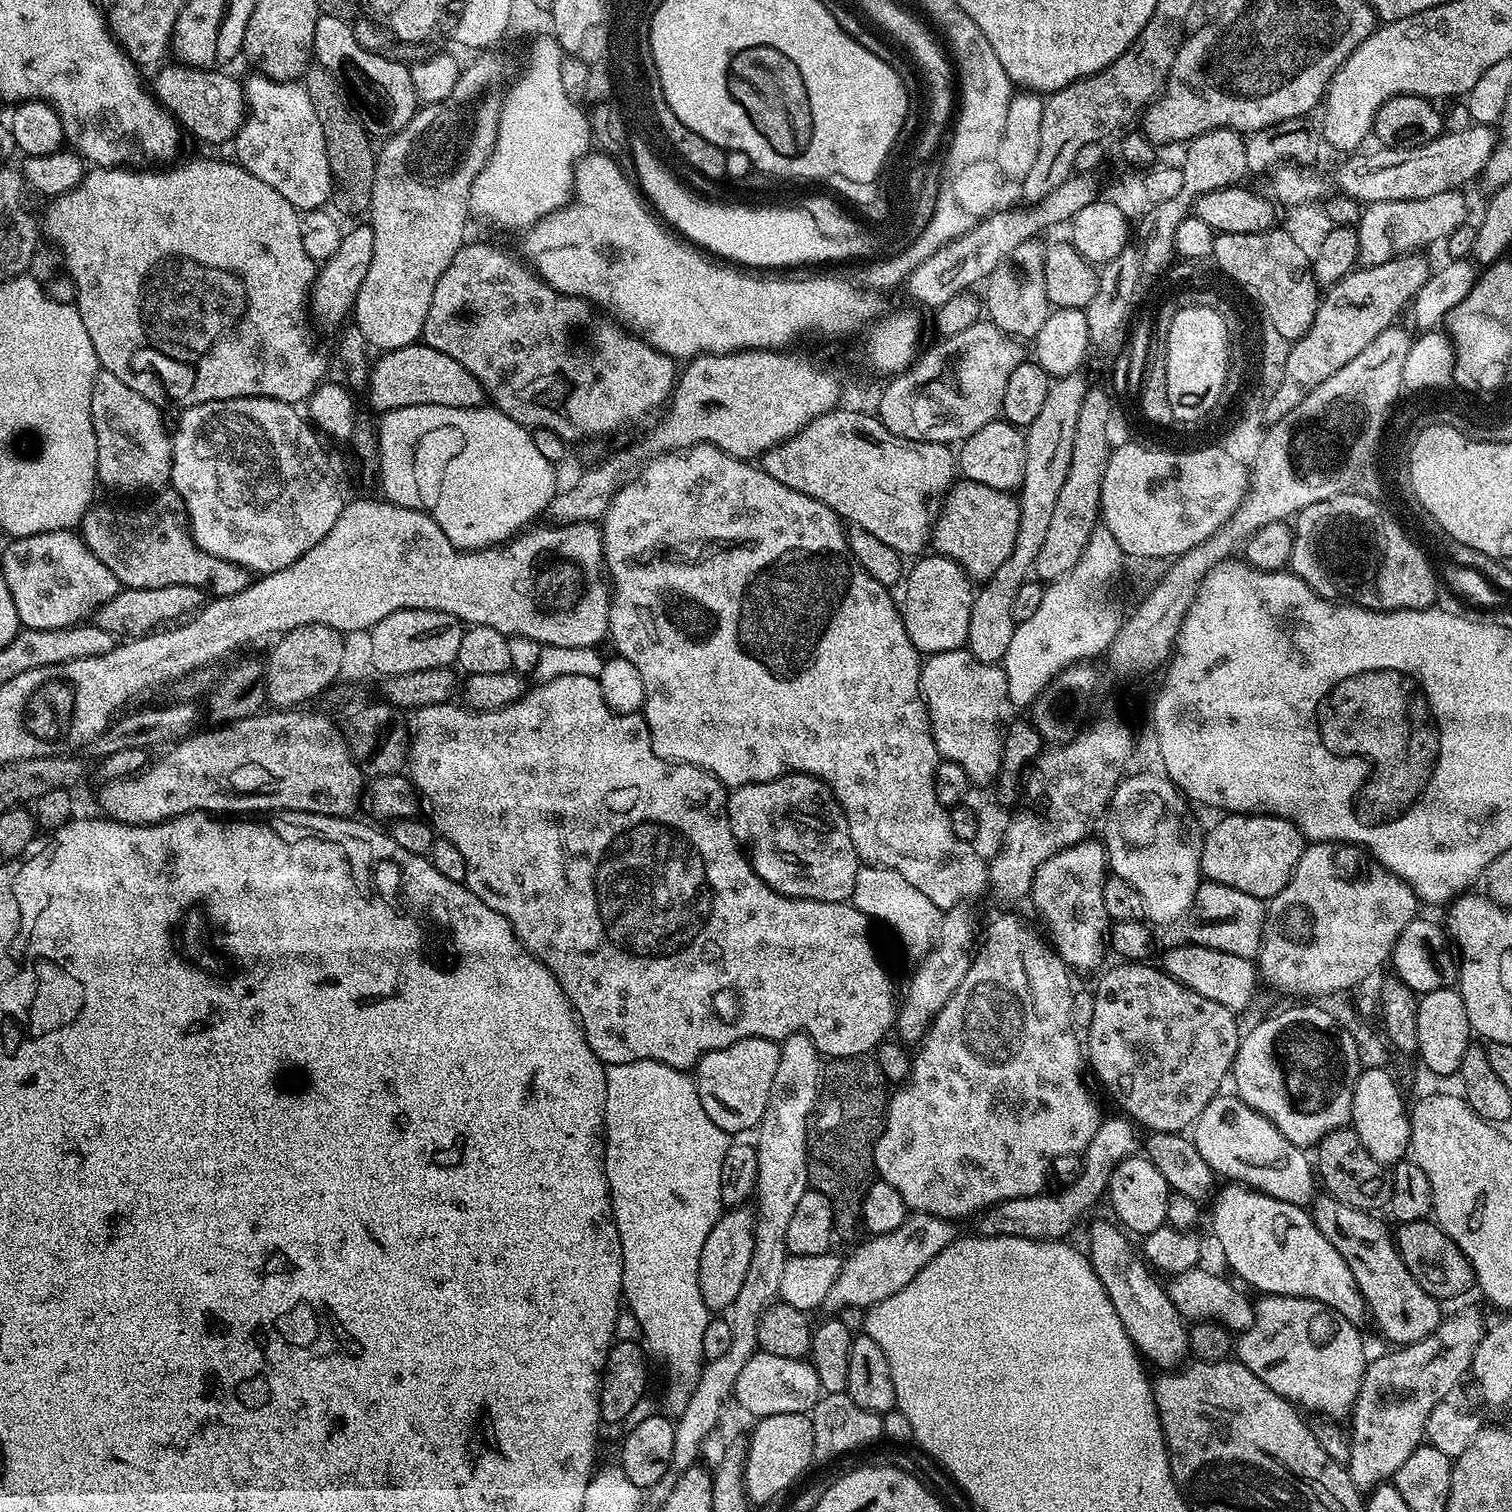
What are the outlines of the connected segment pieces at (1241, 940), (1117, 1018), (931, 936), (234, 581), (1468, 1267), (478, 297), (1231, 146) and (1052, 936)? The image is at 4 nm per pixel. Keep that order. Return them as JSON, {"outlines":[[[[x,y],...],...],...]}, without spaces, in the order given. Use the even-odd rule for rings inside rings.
{"outlines":[[[[1204,880],[1194,894],[1190,909],[1191,943],[1252,960],[1259,953],[1260,943],[1264,941],[1265,915],[1265,901],[1250,894],[1242,894],[1242,890],[1234,890],[1232,886],[1222,886],[1213,880]]],[[[1116,962],[1116,965],[1097,982],[1094,987],[1094,1018],[1086,1030],[1086,1060],[1090,1065],[1090,1072],[1100,1079],[1100,1084],[1112,1095],[1112,1100],[1121,1108],[1119,1110],[1129,1120],[1135,1122],[1141,1129],[1148,1128],[1153,1132],[1179,1132],[1191,1129],[1196,1120],[1206,1110],[1208,1103],[1217,1096],[1224,1084],[1224,1079],[1229,1079],[1232,1063],[1236,1060],[1236,1052],[1240,1049],[1242,1028],[1236,1025],[1237,1013],[1218,1002],[1210,1002],[1210,998],[1202,998],[1202,994],[1194,994],[1186,986],[1182,986],[1174,977],[1168,975],[1163,967],[1151,968],[1148,962]]],[[[862,866],[855,876],[851,903],[869,918],[888,924],[900,936],[903,944],[917,956],[931,947],[942,922],[942,910],[930,902],[926,894],[914,888],[896,871],[875,866]]],[[[175,490],[157,491],[151,498],[153,500],[137,512],[93,506],[82,521],[86,546],[102,566],[110,566],[114,578],[118,578],[124,588],[194,586],[212,598],[248,589],[254,579],[252,572],[200,548],[192,537],[186,506]]],[[[1431,1219],[1399,1225],[1395,1229],[1394,1239],[1396,1242],[1396,1251],[1400,1253],[1406,1270],[1410,1270],[1414,1282],[1418,1282],[1418,1286],[1422,1286],[1422,1290],[1426,1290],[1426,1294],[1430,1294],[1437,1302],[1452,1300],[1455,1296],[1462,1295],[1468,1287],[1473,1287],[1472,1264],[1466,1258],[1466,1254],[1462,1254],[1462,1250],[1456,1243],[1442,1231],[1439,1224],[1433,1222]]],[[[465,243],[464,247],[458,250],[458,254],[454,254],[450,266],[446,266],[442,278],[438,278],[438,286],[434,286],[434,298],[430,298],[430,310],[426,310],[426,322],[422,333],[423,343],[442,354],[450,354],[454,362],[466,366],[466,370],[470,370],[470,374],[478,378],[491,407],[514,418],[514,422],[518,422],[523,428],[554,430],[554,434],[558,434],[565,442],[573,442],[572,440],[582,440],[586,436],[598,436],[614,428],[620,428],[628,419],[636,420],[639,416],[646,415],[650,408],[656,407],[663,400],[665,403],[671,397],[672,389],[678,379],[678,364],[673,357],[663,356],[656,348],[652,348],[642,339],[627,334],[609,319],[600,318],[604,320],[596,321],[592,317],[593,307],[587,301],[577,296],[563,296],[561,292],[556,292],[525,263],[517,260],[490,244]]],[[[1215,128],[1187,141],[1186,147],[1183,149],[1183,151],[1185,150],[1184,161],[1179,165],[1182,170],[1182,187],[1180,187],[1178,195],[1168,199],[1167,202],[1151,205],[1154,214],[1150,214],[1150,218],[1146,219],[1150,222],[1154,220],[1154,224],[1146,222],[1146,226],[1138,226],[1138,228],[1156,228],[1156,238],[1170,238],[1170,234],[1174,234],[1174,230],[1178,230],[1176,206],[1194,206],[1196,200],[1202,198],[1202,194],[1210,194],[1214,190],[1239,185],[1243,181],[1240,179],[1249,175],[1245,143],[1245,137],[1241,133],[1235,132],[1233,128]]],[[[1085,839],[1047,860],[1032,879],[1030,901],[1048,923],[1047,939],[1069,969],[1092,972],[1104,960],[1110,921],[1102,906],[1102,885],[1106,879],[1106,853],[1099,839]]]]}

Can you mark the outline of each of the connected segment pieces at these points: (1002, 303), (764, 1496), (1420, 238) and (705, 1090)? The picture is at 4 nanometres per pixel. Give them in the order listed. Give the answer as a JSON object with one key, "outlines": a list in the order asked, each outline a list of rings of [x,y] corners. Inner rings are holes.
{"outlines":[[[[1039,239],[1027,240],[1018,246],[988,276],[986,287],[982,292],[982,304],[986,316],[1002,331],[1009,332],[1017,338],[1034,338],[1042,330],[1050,311],[1046,298],[1046,270],[1044,269],[1045,245]]],[[[809,1413],[770,1414],[759,1417],[755,1424],[752,1440],[747,1441],[748,1458],[744,1471],[748,1498],[753,1505],[764,1504],[782,1495],[814,1460],[814,1426]]],[[[1459,191],[1434,194],[1421,200],[1391,200],[1367,205],[1358,225],[1360,233],[1359,263],[1381,264],[1398,256],[1406,256],[1420,250],[1423,244],[1443,241],[1460,224],[1465,223],[1468,210]]],[[[746,1038],[726,1046],[722,1050],[707,1052],[694,1069],[694,1079],[698,1098],[702,1102],[702,1110],[710,1114],[714,1126],[722,1131],[735,1134],[735,1132],[751,1133],[759,1125],[762,1114],[766,1110],[766,1102],[770,1098],[770,1086],[774,1086],[774,1073],[778,1071],[780,1061],[780,1044],[766,1038]]]]}

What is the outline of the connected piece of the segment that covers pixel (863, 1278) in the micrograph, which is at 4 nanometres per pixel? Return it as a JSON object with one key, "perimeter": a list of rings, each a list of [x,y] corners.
{"perimeter":[[[915,1212],[907,1215],[896,1229],[873,1235],[866,1242],[861,1241],[848,1260],[846,1258],[841,1263],[840,1273],[834,1278],[823,1307],[832,1311],[829,1313],[836,1314],[844,1307],[858,1306],[867,1309],[884,1301],[912,1281],[926,1262],[932,1261],[955,1239],[956,1232],[953,1228],[955,1227],[949,1221],[936,1215]]]}

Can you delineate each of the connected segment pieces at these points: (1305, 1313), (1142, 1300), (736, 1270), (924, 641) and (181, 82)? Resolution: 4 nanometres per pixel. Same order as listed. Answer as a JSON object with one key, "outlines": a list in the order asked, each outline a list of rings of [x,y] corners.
{"outlines":[[[[1264,1294],[1259,1299],[1252,1324],[1235,1341],[1235,1359],[1297,1409],[1320,1412],[1316,1414],[1336,1422],[1345,1419],[1356,1405],[1366,1367],[1361,1329],[1308,1296]]],[[[1109,1220],[1098,1221],[1088,1232],[1086,1255],[1092,1261],[1094,1274],[1098,1274],[1098,1282],[1102,1282],[1118,1318],[1122,1318],[1122,1326],[1126,1326],[1126,1334],[1141,1357],[1149,1365],[1164,1368],[1160,1370],[1179,1369],[1185,1363],[1184,1356],[1189,1355],[1189,1325],[1174,1302],[1170,1302],[1167,1287],[1156,1281],[1157,1273],[1137,1249],[1136,1252],[1132,1249],[1129,1233],[1119,1223]]],[[[748,1210],[725,1211],[714,1230],[710,1230],[706,1246],[702,1246],[702,1258],[698,1262],[698,1290],[702,1290],[702,1302],[712,1314],[722,1314],[728,1309],[730,1302],[734,1302],[738,1290],[742,1290],[742,1282],[750,1266],[754,1250],[754,1216],[751,1211],[744,1211]]],[[[924,554],[915,561],[916,564],[907,569],[906,579],[903,581],[904,604],[902,600],[902,615],[906,634],[910,634],[910,642],[914,642],[917,652],[931,654],[934,652],[949,652],[955,648],[964,648],[968,642],[970,630],[970,610],[974,595],[974,584],[967,572],[948,556],[939,554]]],[[[172,62],[169,68],[157,74],[154,95],[187,133],[193,132],[208,144],[224,144],[227,140],[229,143],[244,124],[246,101],[243,83],[226,73],[224,70],[190,68]]]]}

